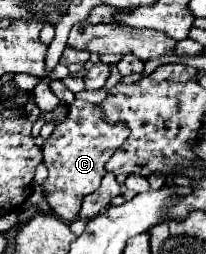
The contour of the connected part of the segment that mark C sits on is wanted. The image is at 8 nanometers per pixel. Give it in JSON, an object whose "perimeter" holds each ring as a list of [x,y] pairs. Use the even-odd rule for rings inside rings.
{"perimeter":[[[78,99],[69,104],[67,120],[55,126],[53,134],[43,144],[43,160],[49,170],[49,176],[45,180],[45,194],[51,210],[57,216],[61,216],[65,222],[73,222],[73,218],[77,218],[83,196],[99,188],[101,178],[105,176],[105,162],[127,140],[127,134],[129,130],[123,124],[111,126],[103,122],[103,112],[99,104]]]}

